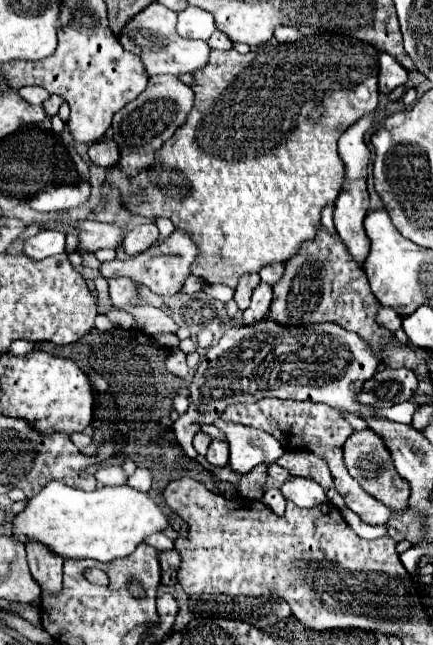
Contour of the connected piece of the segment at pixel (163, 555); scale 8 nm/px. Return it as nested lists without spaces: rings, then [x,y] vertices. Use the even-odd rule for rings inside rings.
[[[176,549],[160,551],[158,553],[160,571],[162,571],[162,585],[176,585],[176,569],[180,565],[180,555]]]

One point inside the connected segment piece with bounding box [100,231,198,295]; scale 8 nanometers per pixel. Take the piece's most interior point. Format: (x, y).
(162, 268)

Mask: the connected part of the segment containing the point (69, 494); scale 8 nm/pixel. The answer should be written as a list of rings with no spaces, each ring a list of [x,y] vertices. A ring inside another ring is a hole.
[[[50,481],[12,521],[12,537],[20,543],[36,541],[62,559],[94,559],[110,563],[128,557],[148,535],[168,527],[168,517],[150,499],[128,485],[96,487],[86,493],[60,481]]]

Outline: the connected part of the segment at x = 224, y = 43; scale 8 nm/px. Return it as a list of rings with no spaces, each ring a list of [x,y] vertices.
[[[214,31],[212,37],[208,39],[208,45],[210,45],[210,49],[222,49],[222,51],[232,49],[232,41],[222,31]]]

